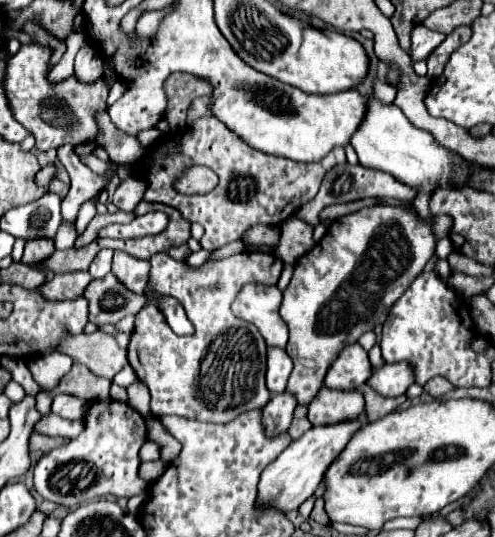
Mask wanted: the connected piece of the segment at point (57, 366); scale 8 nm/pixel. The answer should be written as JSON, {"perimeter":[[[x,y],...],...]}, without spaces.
{"perimeter":[[[49,353],[45,357],[35,357],[27,361],[27,369],[33,379],[43,389],[55,389],[57,383],[71,371],[73,359],[63,353]]]}

